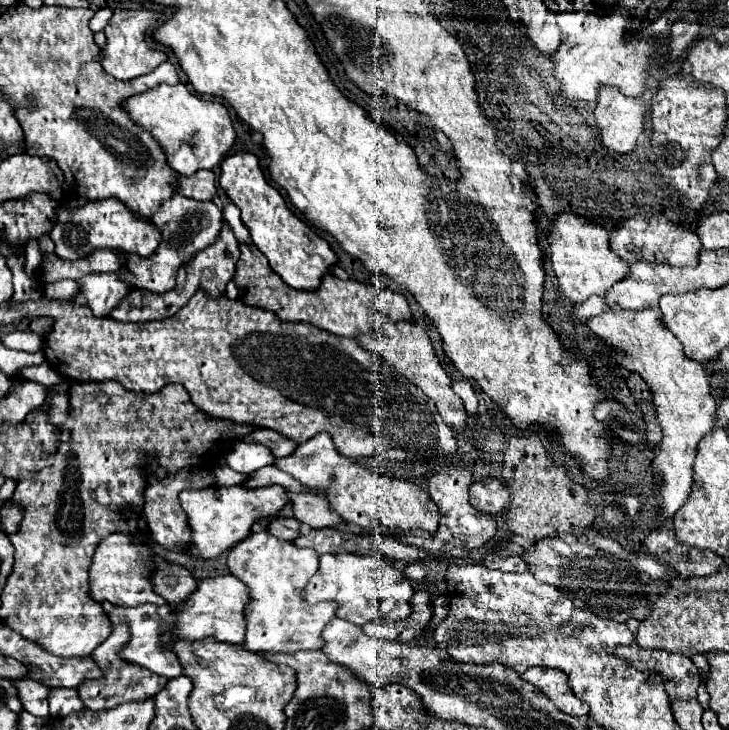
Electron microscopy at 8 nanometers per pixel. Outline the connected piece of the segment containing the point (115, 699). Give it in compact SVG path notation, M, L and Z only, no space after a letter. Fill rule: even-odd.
M120 625L120 629L114 629L114 633L94 651L94 657L102 665L104 677L94 681L84 681L82 685L78 685L78 693L86 709L106 711L106 709L112 709L114 705L122 705L130 701L146 701L154 697L158 691L162 691L164 685L168 683L166 677L158 677L156 673L150 673L150 669L142 669L140 665L130 665L118 657L118 649L120 645L126 643L126 637L130 637L130 633L126 631L126 625Z

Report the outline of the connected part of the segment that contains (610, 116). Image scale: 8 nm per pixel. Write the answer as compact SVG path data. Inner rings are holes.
M602 89L594 109L600 143L616 153L630 153L644 131L646 107L640 99L630 99L618 89Z

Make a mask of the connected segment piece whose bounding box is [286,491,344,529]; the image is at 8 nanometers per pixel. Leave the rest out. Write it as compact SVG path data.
M288 491L286 495L288 495L288 505L292 507L292 513L300 523L308 523L314 529L322 529L322 527L342 525L344 521L336 513L330 513L330 507L326 505L326 501L322 501L320 497L314 497L312 493Z

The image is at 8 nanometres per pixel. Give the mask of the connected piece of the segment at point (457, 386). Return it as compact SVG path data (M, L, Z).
M462 379L462 381L452 381L452 389L454 393L464 401L466 405L466 411L470 415L476 413L476 407L478 407L478 401L476 401L476 393L474 393L474 387L468 379Z

